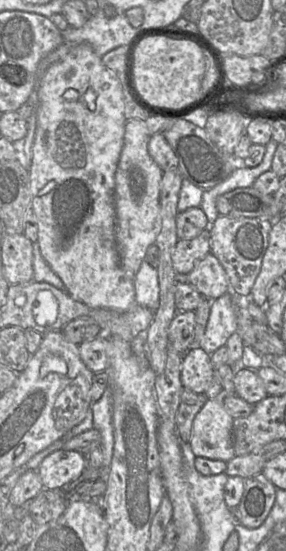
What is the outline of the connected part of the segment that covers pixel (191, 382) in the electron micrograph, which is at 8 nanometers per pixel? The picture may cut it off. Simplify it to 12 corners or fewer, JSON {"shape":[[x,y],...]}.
{"shape":[[190,348],[181,364],[184,389],[205,393],[214,379],[210,355]]}

